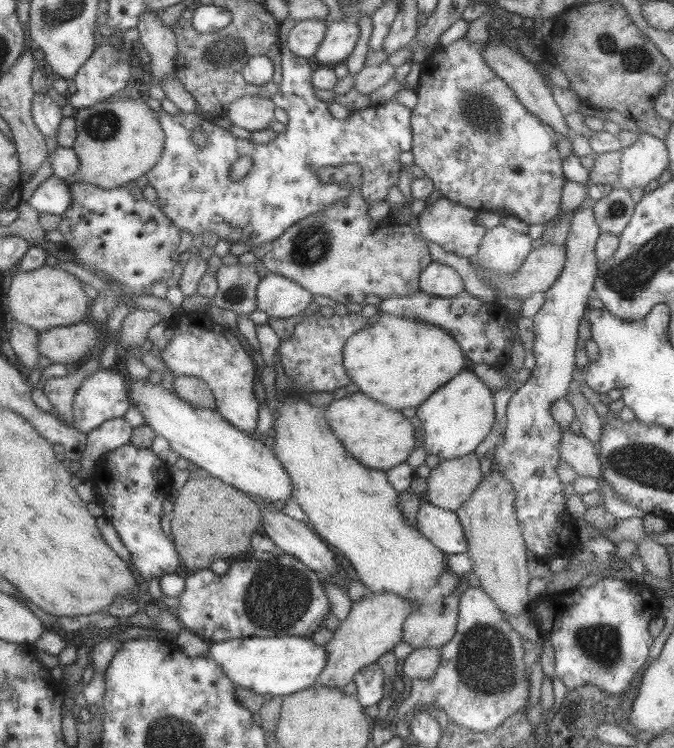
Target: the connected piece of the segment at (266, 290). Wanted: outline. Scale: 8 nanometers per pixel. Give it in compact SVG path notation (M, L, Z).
M275 273L260 279L256 296L258 310L274 318L290 318L304 313L313 301L309 290Z

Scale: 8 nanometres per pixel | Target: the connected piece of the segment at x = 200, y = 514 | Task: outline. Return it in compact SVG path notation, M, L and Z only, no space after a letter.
M192 467L192 472L174 504L172 536L180 560L189 572L208 570L214 560L232 560L242 552L251 550L252 536L263 523L260 506L244 493L210 475L203 469Z

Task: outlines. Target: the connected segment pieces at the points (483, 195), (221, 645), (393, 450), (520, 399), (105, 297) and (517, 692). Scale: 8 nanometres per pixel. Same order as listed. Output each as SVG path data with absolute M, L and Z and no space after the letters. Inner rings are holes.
M458 39L446 48L437 46L430 58L421 64L416 88L419 101L411 110L411 151L415 165L422 168L433 180L435 188L452 202L479 212L505 211L528 225L546 226L561 212L560 198L567 182L563 173L563 158L556 149L556 133L538 116L534 116L518 100L512 88L486 65L482 59L484 50L486 44Z
M292 635L253 636L211 643L208 656L212 657L222 667L225 675L234 684L250 690L254 689L254 692L258 694L272 694L273 696L291 695L310 686L315 686L318 675L328 662L324 645L316 644L311 638Z
M361 392L347 394L346 398L339 400L334 399L325 410L325 419L330 422L333 433L349 454L370 469L386 472L398 464L407 463L408 456L416 448L416 422L412 426L412 420L404 417L401 411L378 404Z
M591 195L579 207L574 210L574 216L567 236L565 245L566 264L562 273L558 275L556 282L545 292L544 305L533 316L534 323L534 346L535 367L531 370L530 376L524 384L514 390L513 395L507 404L507 417L504 421L505 434L502 441L496 445L494 450L487 455L487 462L490 468L504 474L506 480L514 486L516 492L516 515L520 524L525 546L538 556L560 556L572 557L578 548L578 534L573 518L568 519L567 498L564 493L565 485L562 484L557 474L557 466L561 460L559 446L561 445L562 426L554 420L550 407L553 400L562 398L569 391L572 382L572 372L576 365L576 340L578 340L578 325L587 311L588 304L594 300L593 286L598 273L598 260L595 255L595 244L601 235L601 228L593 216L593 206L596 196Z
M136 181L108 190L78 182L69 183L69 187L72 202L61 216L58 229L63 234L63 242L73 252L73 262L92 272L102 270L121 284L108 282L110 289L100 291L91 302L92 309L88 318L105 326L115 306L125 299L127 302L132 300L131 296L150 295L152 287L159 281L172 283L181 230L159 206L144 199L143 188Z
M468 587L459 598L459 616L457 618L457 629L455 635L446 643L444 646L441 646L439 649L440 653L440 662L439 667L436 669L435 675L430 678L430 680L422 680L422 679L411 679L408 681L407 692L404 696L402 696L401 703L393 710L392 713L392 725L395 726L394 721L407 712L411 712L412 710L425 710L430 707L438 708L439 710L444 710L448 715L449 722L453 722L454 724L459 724L460 726L464 726L469 728L474 732L488 732L490 730L496 730L500 728L501 724L505 723L507 718L510 718L513 714L521 710L523 706L527 706L527 702L529 699L529 694L531 691L531 671L527 671L527 664L524 663L524 648L522 645L525 643L524 638L522 638L514 628L508 623L500 612L500 608L494 604L494 600L485 594L485 592L480 587Z

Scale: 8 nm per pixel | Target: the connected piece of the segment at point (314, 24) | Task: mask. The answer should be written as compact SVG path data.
M302 20L290 30L286 44L296 56L308 59L316 55L326 34L326 21Z

